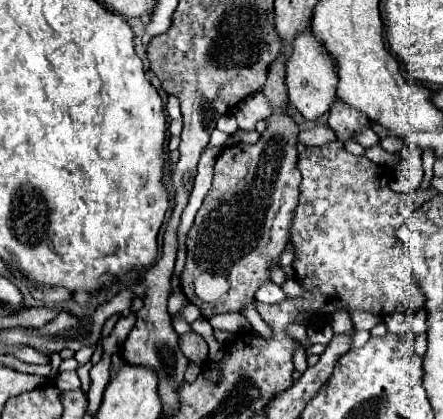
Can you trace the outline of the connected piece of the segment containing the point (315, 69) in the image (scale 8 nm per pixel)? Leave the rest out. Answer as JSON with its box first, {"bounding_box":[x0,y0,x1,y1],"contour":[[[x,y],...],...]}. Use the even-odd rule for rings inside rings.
{"bounding_box":[285,28,337,120],"contour":[[[313,28],[293,38],[293,54],[289,54],[287,58],[285,84],[289,92],[289,102],[305,116],[305,120],[317,120],[329,110],[331,102],[335,100],[337,66],[333,68],[333,58],[329,58],[329,54],[321,54],[321,46],[317,46],[317,38],[313,38]]]}

